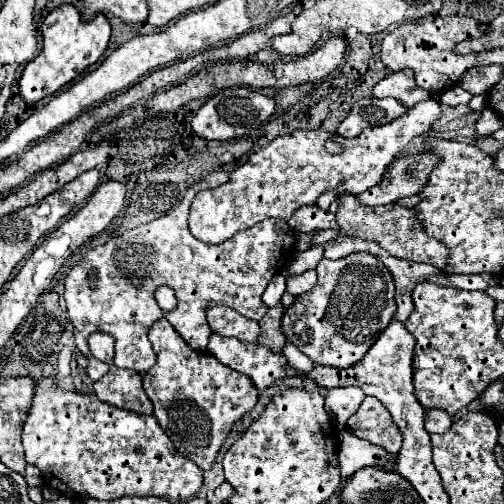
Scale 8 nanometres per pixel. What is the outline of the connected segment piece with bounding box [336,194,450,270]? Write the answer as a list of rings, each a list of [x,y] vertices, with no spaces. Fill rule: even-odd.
[[[344,194],[338,198],[338,202],[340,202],[340,208],[336,212],[336,222],[340,226],[340,232],[344,232],[346,236],[376,242],[378,246],[382,246],[384,250],[388,250],[396,258],[424,262],[424,264],[436,266],[438,270],[446,270],[448,256],[450,256],[448,248],[444,244],[440,244],[436,238],[426,236],[426,232],[422,228],[416,228],[416,224],[412,224],[412,210],[410,208],[400,208],[394,204],[380,206],[380,208],[368,208],[368,206],[360,204],[354,198],[354,194]]]

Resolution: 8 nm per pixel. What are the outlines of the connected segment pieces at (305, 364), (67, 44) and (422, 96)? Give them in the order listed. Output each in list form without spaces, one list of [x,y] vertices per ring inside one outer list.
[[[286,342],[286,346],[284,346],[284,356],[286,356],[288,364],[290,364],[294,370],[298,370],[300,374],[312,372],[312,368],[314,368],[312,360],[310,360],[308,356],[304,356],[304,354],[302,354],[294,344],[290,344],[290,342]]]
[[[64,4],[58,10],[50,12],[42,22],[42,52],[32,62],[28,62],[18,80],[22,100],[26,104],[36,104],[38,100],[58,92],[62,86],[66,86],[86,68],[98,62],[98,58],[104,54],[108,46],[108,40],[110,24],[104,16],[98,16],[90,22],[82,22],[78,10],[70,4]]]
[[[400,70],[394,72],[390,76],[386,76],[384,80],[380,80],[374,86],[374,96],[376,98],[386,98],[392,96],[396,100],[400,100],[400,104],[404,104],[406,108],[416,106],[420,100],[428,100],[430,94],[424,92],[422,88],[416,88],[416,84],[412,82],[412,70]]]

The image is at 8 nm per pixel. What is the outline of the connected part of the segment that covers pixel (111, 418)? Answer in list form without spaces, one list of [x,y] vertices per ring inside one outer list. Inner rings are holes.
[[[38,386],[28,420],[24,422],[22,444],[26,450],[26,462],[40,468],[44,484],[70,498],[88,496],[96,500],[116,500],[124,496],[158,496],[172,502],[182,502],[194,498],[204,484],[204,472],[174,448],[154,414],[144,416],[120,410],[100,402],[96,396],[84,396],[62,388]]]

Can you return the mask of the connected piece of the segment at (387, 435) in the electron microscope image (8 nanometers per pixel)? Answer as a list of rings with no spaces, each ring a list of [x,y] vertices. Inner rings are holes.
[[[366,396],[358,412],[348,418],[348,430],[358,438],[366,438],[372,444],[382,446],[390,454],[397,455],[402,446],[400,428],[392,422],[392,416],[388,416],[380,400],[372,396]]]

